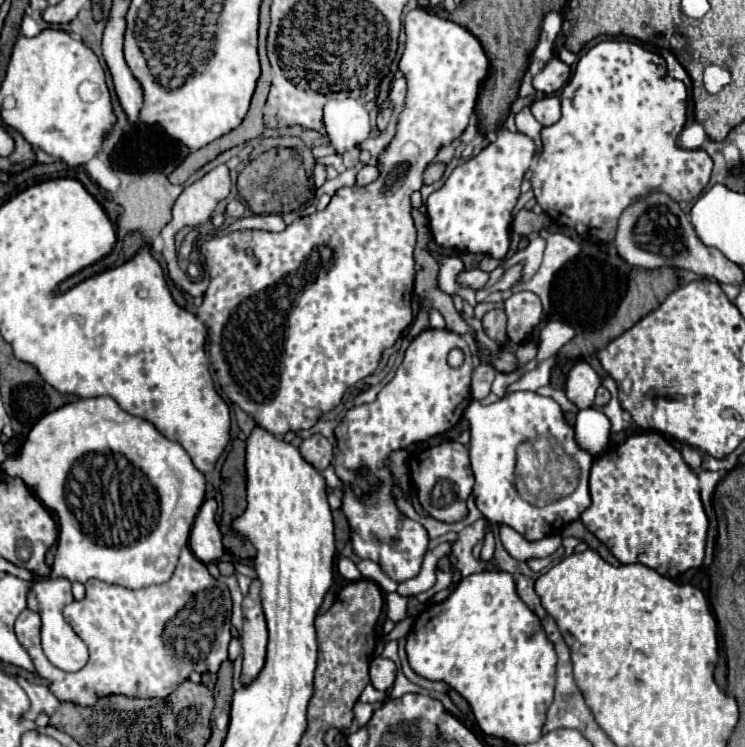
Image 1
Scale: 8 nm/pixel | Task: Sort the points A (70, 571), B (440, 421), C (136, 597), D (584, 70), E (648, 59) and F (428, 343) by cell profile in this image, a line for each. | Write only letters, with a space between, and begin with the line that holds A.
A
B F
C
D E

